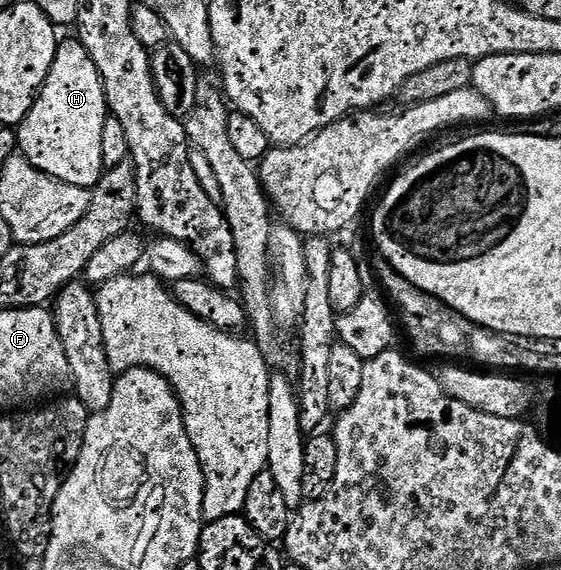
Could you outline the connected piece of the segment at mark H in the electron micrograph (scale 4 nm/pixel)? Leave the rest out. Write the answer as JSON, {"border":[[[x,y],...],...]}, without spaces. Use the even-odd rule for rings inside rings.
{"border":[[[62,38],[57,45],[55,61],[33,102],[33,108],[16,128],[17,147],[35,169],[67,185],[92,189],[101,179],[103,165],[103,121],[107,114],[105,90],[91,61],[91,53],[80,38]]]}

